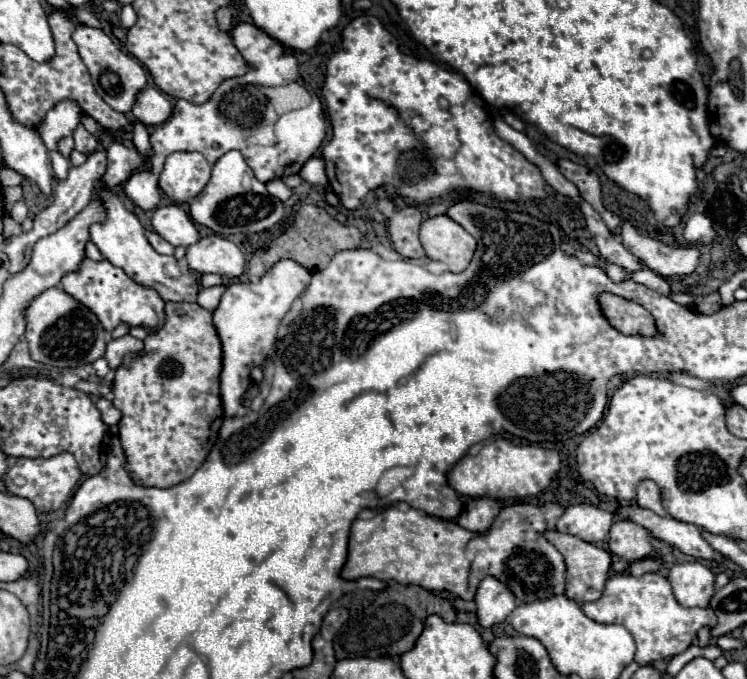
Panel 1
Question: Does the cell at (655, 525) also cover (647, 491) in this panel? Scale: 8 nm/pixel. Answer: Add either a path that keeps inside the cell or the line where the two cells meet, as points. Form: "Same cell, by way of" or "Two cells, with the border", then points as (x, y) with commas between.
Two cells, with the border (634, 503), (640, 506), (640, 508), (645, 508), (646, 510), (654, 512), (654, 514), (657, 514), (658, 516), (664, 517), (667, 515)

